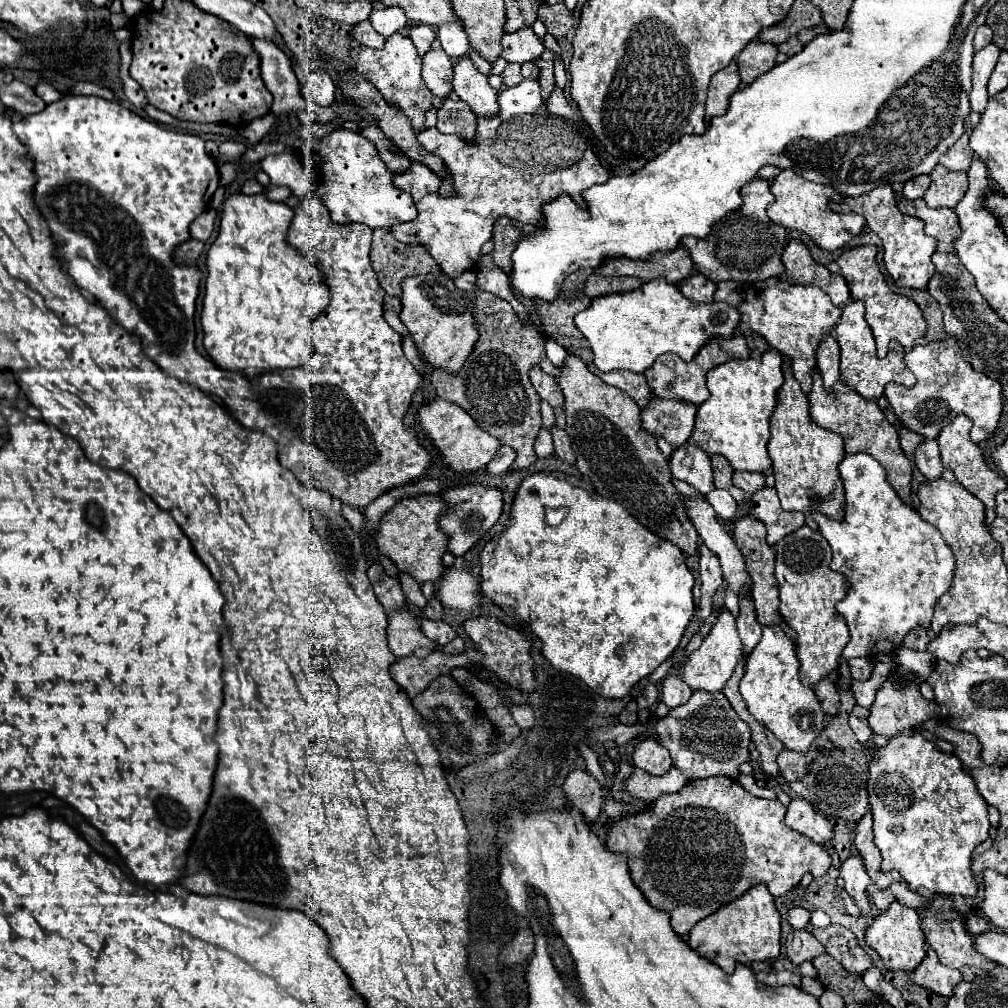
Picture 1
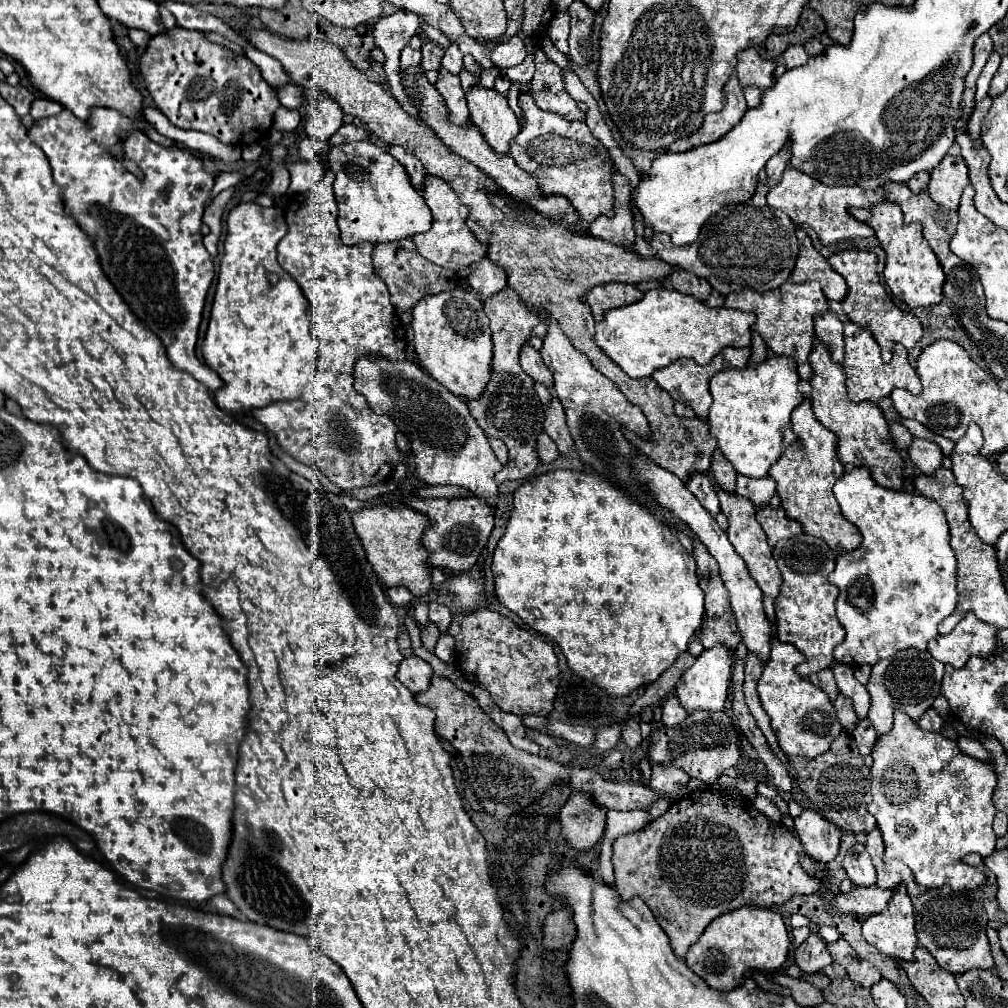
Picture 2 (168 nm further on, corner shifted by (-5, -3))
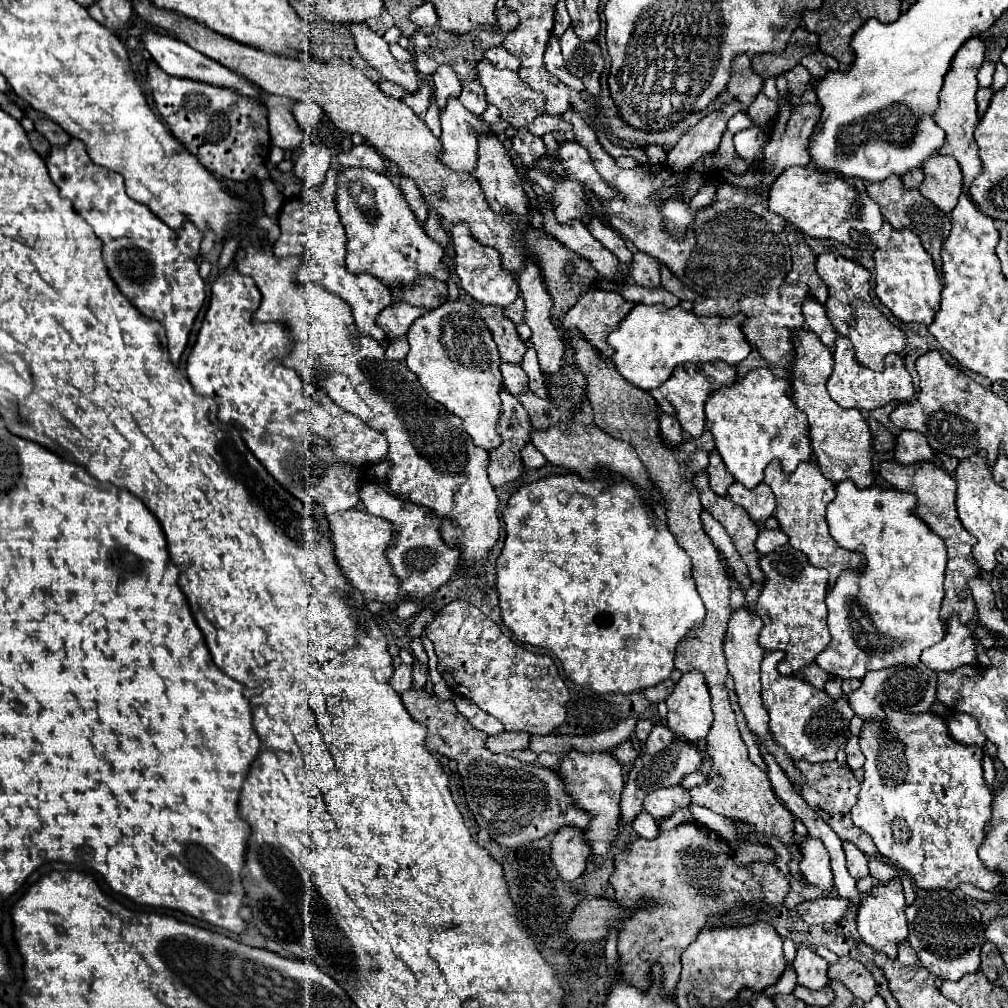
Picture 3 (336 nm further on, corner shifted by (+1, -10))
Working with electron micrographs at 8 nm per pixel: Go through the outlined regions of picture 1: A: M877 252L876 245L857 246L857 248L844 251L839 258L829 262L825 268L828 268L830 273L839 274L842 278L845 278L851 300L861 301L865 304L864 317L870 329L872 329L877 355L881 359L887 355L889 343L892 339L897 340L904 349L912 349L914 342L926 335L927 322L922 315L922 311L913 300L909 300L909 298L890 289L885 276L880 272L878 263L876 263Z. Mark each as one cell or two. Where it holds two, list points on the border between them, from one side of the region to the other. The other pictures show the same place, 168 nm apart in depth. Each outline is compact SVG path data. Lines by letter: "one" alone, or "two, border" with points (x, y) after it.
A: one

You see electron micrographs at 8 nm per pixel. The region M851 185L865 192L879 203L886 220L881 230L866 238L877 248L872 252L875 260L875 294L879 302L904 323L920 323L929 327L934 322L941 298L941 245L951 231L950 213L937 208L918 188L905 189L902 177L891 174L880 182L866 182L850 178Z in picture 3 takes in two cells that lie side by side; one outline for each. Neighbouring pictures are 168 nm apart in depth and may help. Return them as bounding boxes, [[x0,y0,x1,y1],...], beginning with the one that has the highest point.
[[850,174,951,274],[866,221,943,327]]

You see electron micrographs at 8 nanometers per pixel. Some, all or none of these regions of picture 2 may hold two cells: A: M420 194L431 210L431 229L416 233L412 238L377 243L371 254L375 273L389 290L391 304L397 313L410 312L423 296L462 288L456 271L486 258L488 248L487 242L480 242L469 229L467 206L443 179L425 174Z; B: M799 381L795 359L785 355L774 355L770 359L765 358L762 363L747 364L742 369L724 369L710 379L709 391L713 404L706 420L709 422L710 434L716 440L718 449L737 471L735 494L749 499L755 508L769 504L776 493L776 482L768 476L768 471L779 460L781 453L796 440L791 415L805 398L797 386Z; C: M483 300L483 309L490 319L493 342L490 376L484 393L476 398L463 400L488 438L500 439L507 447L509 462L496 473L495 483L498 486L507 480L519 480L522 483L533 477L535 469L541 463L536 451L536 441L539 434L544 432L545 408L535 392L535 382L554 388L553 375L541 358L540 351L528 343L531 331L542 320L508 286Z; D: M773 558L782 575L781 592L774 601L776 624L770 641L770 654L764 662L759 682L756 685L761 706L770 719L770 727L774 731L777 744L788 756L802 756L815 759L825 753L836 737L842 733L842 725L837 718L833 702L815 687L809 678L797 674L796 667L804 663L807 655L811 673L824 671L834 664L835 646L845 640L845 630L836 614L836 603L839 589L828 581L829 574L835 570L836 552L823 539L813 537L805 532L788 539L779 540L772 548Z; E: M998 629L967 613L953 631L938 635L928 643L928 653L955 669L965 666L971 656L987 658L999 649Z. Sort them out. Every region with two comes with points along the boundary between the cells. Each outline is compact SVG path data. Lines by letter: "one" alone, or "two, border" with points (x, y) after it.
A: two, border (412, 238), (416, 250), (424, 258), (455, 272)
B: two, border (738, 474), (741, 473), (754, 477), (767, 476)
C: two, border (527, 341), (519, 353), (518, 361), (534, 382)
D: two, border (773, 634), (781, 641), (792, 644), (804, 655)
E: one

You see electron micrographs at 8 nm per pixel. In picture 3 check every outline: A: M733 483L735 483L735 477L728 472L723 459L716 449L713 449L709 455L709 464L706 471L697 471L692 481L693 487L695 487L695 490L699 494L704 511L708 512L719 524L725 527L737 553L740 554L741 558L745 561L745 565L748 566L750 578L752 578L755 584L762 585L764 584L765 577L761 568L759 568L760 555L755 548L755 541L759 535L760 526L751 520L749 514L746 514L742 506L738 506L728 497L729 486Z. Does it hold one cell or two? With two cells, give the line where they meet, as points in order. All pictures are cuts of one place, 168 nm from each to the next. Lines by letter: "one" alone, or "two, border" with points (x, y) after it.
A: two, border (706, 470), (710, 487), (717, 494), (727, 497)

